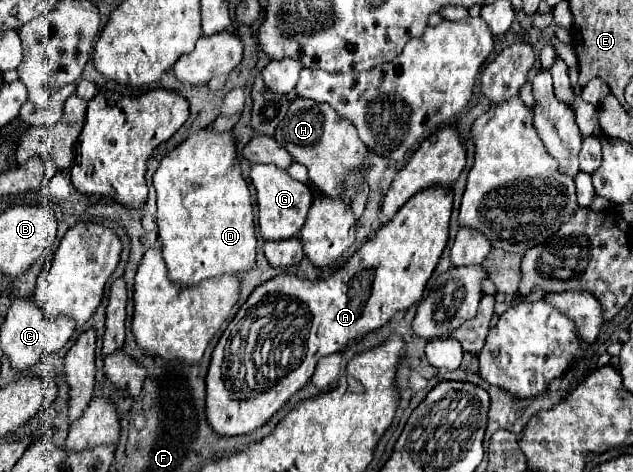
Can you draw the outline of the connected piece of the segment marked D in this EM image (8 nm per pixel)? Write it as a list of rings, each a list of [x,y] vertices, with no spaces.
[[[201,128],[189,132],[187,138],[169,150],[153,174],[157,190],[157,224],[163,248],[163,258],[169,278],[179,284],[199,284],[201,280],[221,274],[245,274],[255,264],[255,224],[251,208],[251,192],[241,174],[237,158],[237,136],[233,132],[215,132]]]

